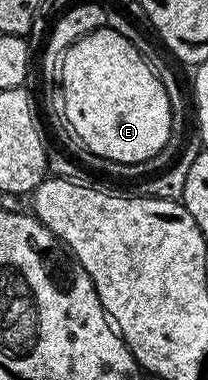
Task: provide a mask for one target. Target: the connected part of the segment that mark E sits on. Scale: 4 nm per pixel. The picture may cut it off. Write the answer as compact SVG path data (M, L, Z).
M110 28L91 32L69 48L69 58L65 58L67 124L95 156L139 164L151 160L167 144L175 108L147 59L134 39Z

